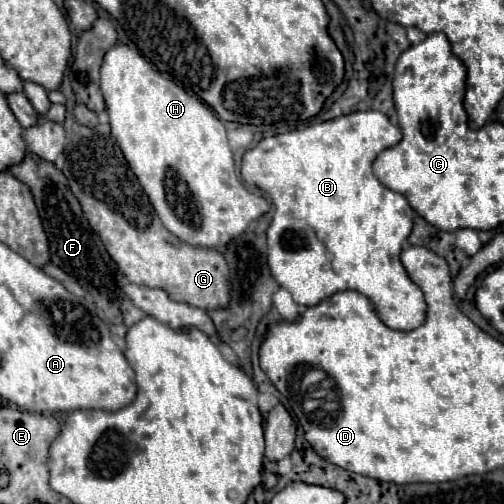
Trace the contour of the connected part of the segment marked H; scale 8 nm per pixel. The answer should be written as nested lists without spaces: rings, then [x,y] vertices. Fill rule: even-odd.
[[[115,44],[115,46],[105,54],[105,60],[103,60],[103,66],[101,66],[101,92],[103,92],[105,104],[107,104],[107,112],[109,112],[111,136],[117,140],[119,148],[123,150],[125,160],[129,162],[133,174],[137,176],[139,184],[143,186],[145,194],[149,196],[149,202],[151,202],[151,206],[155,208],[155,212],[159,214],[161,222],[163,222],[165,228],[167,228],[169,232],[173,232],[181,242],[187,242],[187,244],[191,244],[191,246],[207,246],[207,248],[225,246],[231,238],[237,238],[239,234],[243,234],[245,228],[247,228],[253,220],[257,220],[261,214],[265,214],[265,212],[269,210],[269,202],[267,202],[263,196],[259,196],[259,194],[255,194],[255,192],[247,192],[247,188],[241,184],[240,174],[237,172],[237,165],[240,164],[241,160],[238,160],[237,148],[233,148],[233,142],[231,142],[231,136],[233,136],[233,132],[237,132],[237,130],[229,130],[231,126],[233,126],[233,128],[247,128],[247,126],[249,126],[249,128],[253,129],[258,129],[258,127],[219,120],[219,118],[215,116],[215,112],[213,112],[209,106],[205,106],[205,103],[200,98],[197,98],[196,95],[189,92],[182,85],[177,84],[168,74],[159,72],[149,60],[145,60],[145,58],[141,56],[140,51],[133,45]]]

